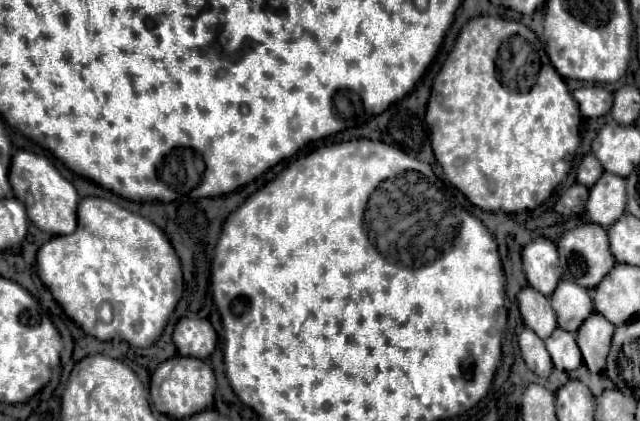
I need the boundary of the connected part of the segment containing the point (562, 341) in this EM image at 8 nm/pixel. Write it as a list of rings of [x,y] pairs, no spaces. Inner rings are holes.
[[[557,328],[545,340],[545,346],[547,346],[547,350],[551,354],[551,360],[553,360],[553,366],[557,370],[571,372],[571,370],[577,370],[583,364],[581,362],[581,352],[579,352],[579,346],[575,342],[575,334],[573,332]]]

